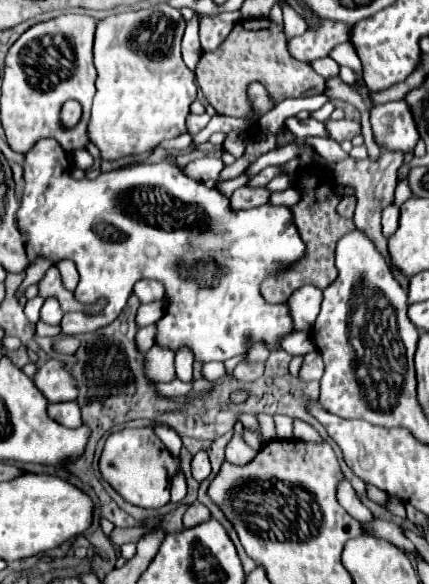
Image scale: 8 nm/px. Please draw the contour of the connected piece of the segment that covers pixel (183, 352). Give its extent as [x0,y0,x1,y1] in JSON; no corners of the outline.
[175,348,193,382]

